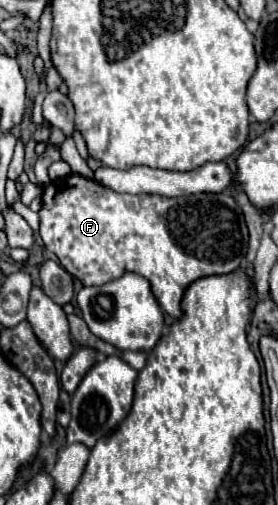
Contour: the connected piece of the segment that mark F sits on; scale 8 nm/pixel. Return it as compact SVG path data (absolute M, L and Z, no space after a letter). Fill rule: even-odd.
M70 173L64 179L50 181L42 191L40 237L48 251L58 257L58 263L68 273L82 281L82 285L104 285L122 273L132 271L148 279L162 311L172 319L182 317L180 301L186 287L206 275L224 275L242 265L248 249L248 229L244 215L236 205L232 193L194 193L186 197L160 195L128 195L116 193L94 179Z

